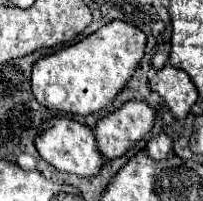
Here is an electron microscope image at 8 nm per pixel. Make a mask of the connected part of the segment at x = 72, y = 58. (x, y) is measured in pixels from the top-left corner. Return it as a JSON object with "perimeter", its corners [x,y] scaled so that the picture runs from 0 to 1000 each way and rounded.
{"perimeter":[[[567,100],[517,119],[448,179],[389,199],[379,219],[350,219],[182,299],[153,388],[153,448],[182,507],[251,547],[399,577],[507,547],[655,388],[655,358],[704,289],[714,199],[724,179],[685,139]]]}

